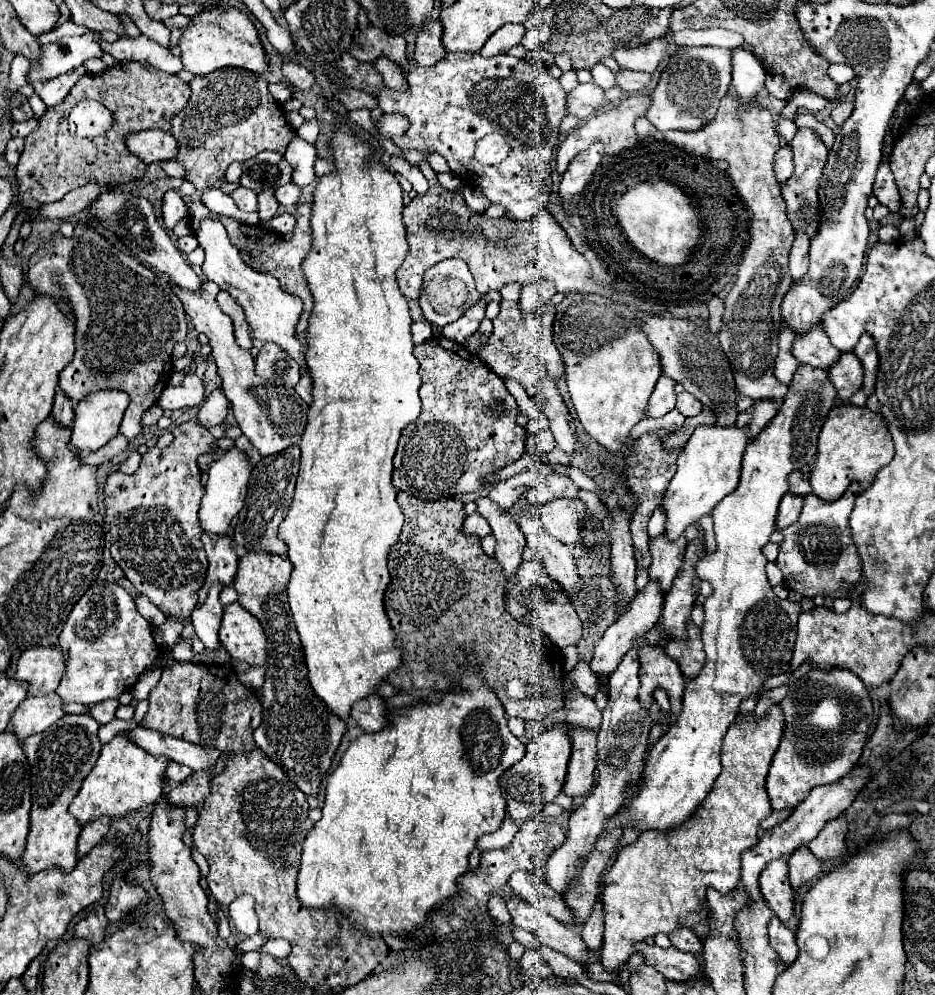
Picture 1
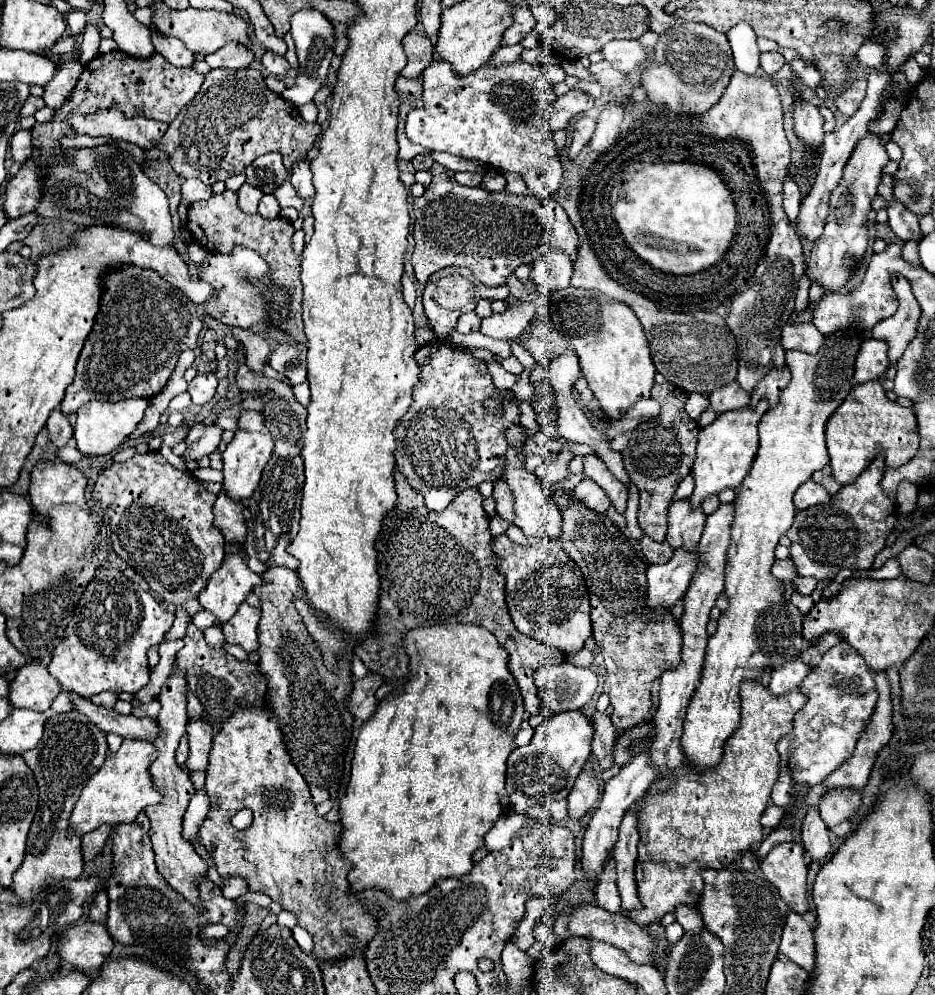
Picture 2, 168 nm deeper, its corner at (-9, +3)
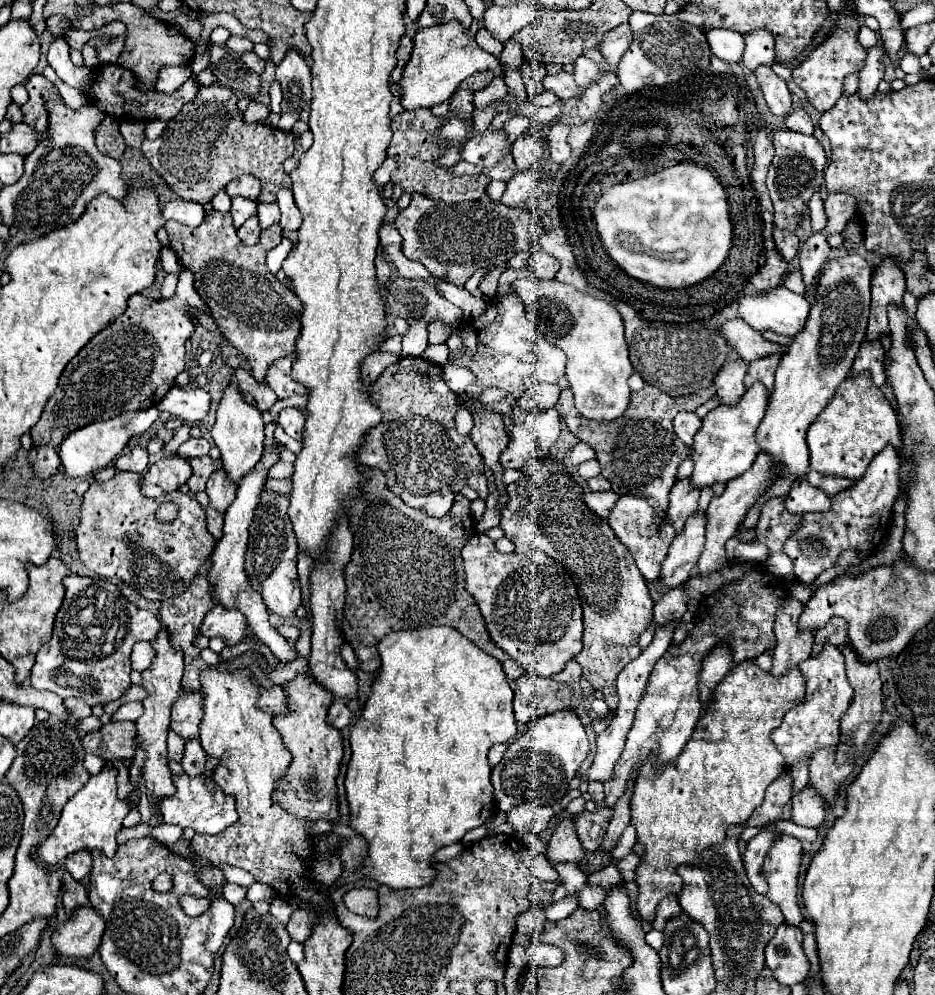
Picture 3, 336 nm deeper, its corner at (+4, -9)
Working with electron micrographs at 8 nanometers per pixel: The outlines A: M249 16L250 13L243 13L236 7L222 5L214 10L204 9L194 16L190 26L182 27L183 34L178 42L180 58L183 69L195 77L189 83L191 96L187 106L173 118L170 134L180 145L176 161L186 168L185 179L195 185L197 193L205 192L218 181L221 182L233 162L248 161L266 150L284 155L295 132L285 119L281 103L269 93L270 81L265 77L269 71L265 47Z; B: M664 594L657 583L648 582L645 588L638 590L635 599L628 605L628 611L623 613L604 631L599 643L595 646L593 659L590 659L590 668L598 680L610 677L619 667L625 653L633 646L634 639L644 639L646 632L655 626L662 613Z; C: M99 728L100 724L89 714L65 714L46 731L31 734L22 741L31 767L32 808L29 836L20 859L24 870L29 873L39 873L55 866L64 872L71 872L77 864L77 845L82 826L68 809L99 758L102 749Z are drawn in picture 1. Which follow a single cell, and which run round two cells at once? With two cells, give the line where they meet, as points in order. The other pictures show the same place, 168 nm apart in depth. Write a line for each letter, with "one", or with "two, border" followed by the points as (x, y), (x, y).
A: two, border (264, 75), (236, 66), (226, 66), (212, 70), (207, 74), (195, 76)
B: one
C: one

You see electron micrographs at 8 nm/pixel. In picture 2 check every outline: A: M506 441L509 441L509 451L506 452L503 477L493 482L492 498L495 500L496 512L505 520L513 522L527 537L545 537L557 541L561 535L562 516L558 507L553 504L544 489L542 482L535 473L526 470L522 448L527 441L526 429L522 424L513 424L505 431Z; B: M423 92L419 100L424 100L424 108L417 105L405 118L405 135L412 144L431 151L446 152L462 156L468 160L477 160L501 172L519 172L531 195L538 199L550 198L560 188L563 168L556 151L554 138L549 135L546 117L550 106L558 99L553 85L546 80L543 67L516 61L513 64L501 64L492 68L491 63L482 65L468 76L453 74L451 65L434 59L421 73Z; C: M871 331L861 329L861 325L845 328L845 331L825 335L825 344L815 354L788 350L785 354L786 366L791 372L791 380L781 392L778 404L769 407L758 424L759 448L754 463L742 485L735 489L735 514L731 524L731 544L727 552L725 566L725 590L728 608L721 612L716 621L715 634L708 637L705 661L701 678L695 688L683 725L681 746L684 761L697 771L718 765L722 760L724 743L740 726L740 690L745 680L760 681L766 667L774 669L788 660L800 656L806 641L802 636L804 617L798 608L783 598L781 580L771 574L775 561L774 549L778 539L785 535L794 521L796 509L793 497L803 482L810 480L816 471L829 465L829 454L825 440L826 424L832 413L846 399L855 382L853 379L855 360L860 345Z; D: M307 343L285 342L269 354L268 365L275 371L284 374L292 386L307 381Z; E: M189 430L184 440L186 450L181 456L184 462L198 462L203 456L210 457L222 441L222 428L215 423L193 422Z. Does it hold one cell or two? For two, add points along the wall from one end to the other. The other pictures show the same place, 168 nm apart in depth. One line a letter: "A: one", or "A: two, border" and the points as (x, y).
A: two, border (503, 477), (513, 496), (513, 521)
B: one
C: one
D: one
E: one

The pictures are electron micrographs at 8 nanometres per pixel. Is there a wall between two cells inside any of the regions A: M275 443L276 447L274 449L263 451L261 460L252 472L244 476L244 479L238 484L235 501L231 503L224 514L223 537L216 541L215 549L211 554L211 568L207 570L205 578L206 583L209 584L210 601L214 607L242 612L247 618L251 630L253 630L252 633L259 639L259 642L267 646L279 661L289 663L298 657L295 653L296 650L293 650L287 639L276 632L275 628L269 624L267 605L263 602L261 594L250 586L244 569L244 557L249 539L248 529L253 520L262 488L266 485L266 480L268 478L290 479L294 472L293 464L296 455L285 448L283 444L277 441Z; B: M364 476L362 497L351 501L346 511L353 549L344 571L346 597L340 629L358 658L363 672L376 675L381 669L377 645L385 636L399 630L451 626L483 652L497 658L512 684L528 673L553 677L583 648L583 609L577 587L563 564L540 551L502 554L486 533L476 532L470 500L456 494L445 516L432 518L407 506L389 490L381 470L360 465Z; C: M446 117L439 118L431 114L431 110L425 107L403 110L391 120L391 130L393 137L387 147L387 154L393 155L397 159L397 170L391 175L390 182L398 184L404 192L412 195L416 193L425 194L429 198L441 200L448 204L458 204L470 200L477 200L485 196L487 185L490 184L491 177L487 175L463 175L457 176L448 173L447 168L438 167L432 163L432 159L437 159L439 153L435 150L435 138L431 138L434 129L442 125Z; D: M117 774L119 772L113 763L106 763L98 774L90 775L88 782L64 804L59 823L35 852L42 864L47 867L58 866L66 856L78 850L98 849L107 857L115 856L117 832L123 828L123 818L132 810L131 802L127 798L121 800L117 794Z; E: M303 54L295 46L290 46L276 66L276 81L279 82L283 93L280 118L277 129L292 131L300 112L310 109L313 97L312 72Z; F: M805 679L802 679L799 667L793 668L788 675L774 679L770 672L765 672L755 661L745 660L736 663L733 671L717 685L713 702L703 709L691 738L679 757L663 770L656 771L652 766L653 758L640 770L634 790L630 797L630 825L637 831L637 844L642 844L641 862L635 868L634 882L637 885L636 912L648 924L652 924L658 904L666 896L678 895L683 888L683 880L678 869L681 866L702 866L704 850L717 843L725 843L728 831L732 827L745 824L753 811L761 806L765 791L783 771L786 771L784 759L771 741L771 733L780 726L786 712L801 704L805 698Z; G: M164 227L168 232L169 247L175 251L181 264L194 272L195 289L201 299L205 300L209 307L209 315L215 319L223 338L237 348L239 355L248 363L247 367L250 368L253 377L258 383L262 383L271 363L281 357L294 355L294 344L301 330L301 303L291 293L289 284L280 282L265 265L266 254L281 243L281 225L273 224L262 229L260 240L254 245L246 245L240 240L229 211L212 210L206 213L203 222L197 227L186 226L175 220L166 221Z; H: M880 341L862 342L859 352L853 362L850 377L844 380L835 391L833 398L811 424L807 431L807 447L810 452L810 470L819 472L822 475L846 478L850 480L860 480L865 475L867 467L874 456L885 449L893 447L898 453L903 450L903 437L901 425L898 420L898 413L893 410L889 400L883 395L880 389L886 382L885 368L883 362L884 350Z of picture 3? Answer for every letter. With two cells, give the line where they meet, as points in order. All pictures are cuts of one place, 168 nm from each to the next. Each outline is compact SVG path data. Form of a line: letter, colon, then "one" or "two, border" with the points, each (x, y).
A: two, border (275, 447), (279, 458), (268, 470), (268, 477)
B: two, border (476, 533), (460, 550), (466, 589), (476, 602), (484, 619), (488, 635), (526, 672)
C: one
D: one
E: one
F: one
G: one
H: two, border (850, 376), (866, 371), (871, 380), (879, 387)

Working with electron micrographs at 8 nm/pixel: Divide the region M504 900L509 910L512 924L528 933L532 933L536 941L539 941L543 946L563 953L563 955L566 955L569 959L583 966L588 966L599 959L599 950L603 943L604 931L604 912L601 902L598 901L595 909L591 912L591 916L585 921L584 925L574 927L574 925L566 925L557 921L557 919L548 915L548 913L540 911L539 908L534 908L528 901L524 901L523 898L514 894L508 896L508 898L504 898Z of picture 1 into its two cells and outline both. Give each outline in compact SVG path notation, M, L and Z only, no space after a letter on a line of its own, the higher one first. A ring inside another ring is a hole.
M514 894L504 900L512 924L532 933L536 941L543 946L563 953L583 966L588 966L599 959L599 952L590 952L588 948L585 948L580 927L561 923Z
M598 901L591 916L580 927L581 938L585 948L590 952L599 952L603 943L604 912L601 902Z

